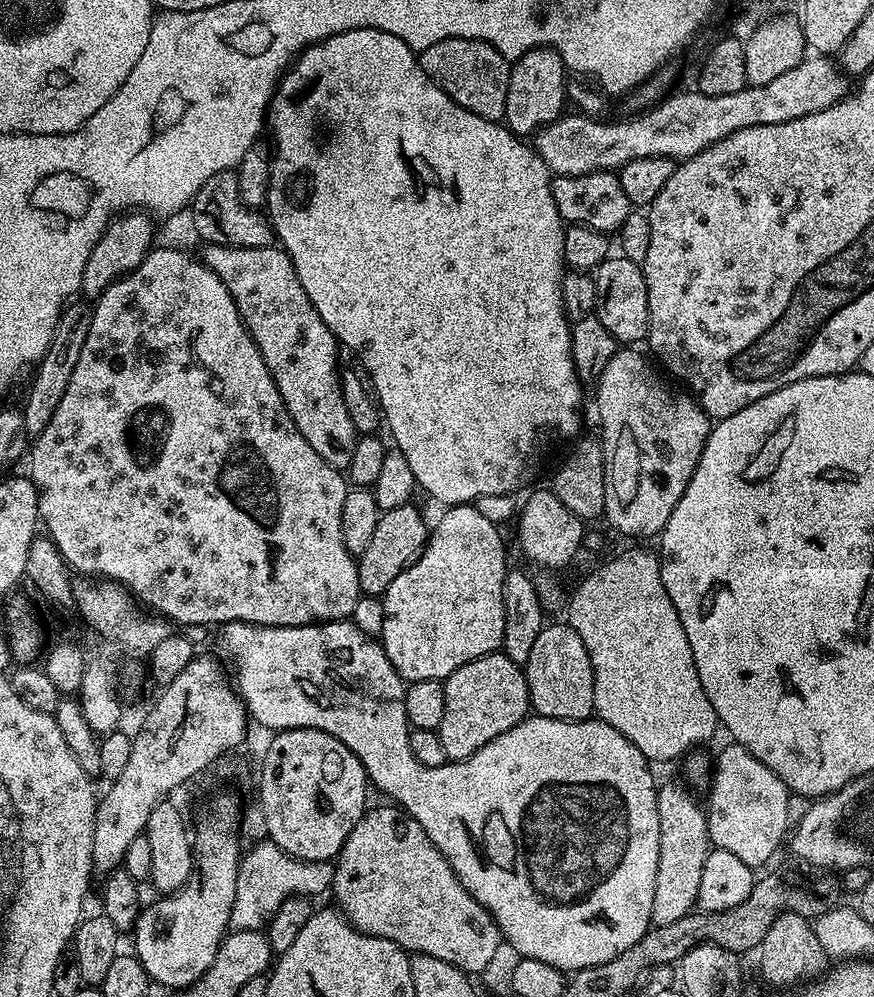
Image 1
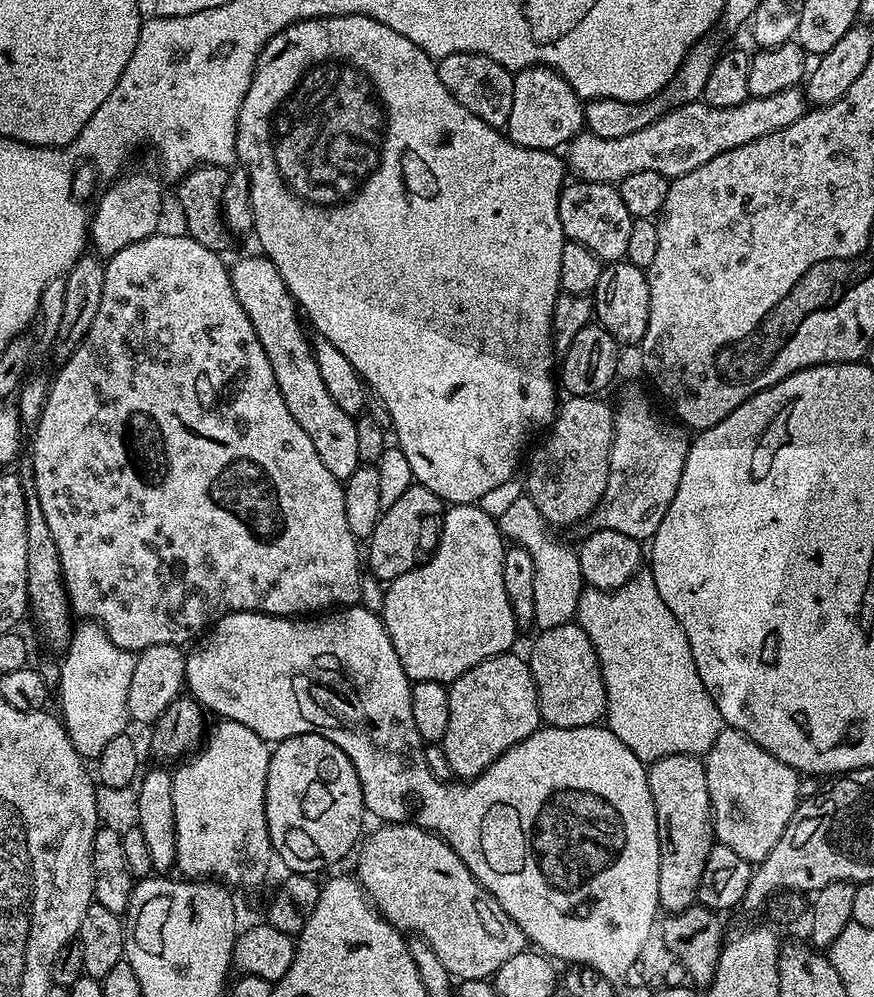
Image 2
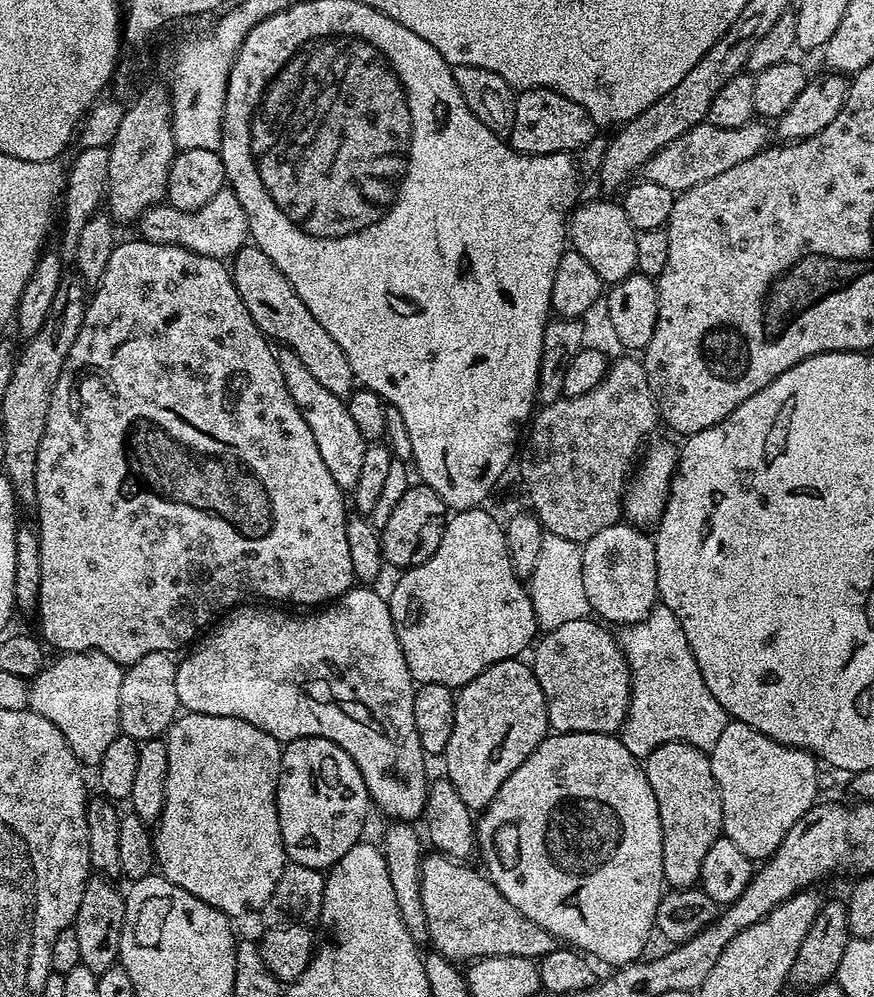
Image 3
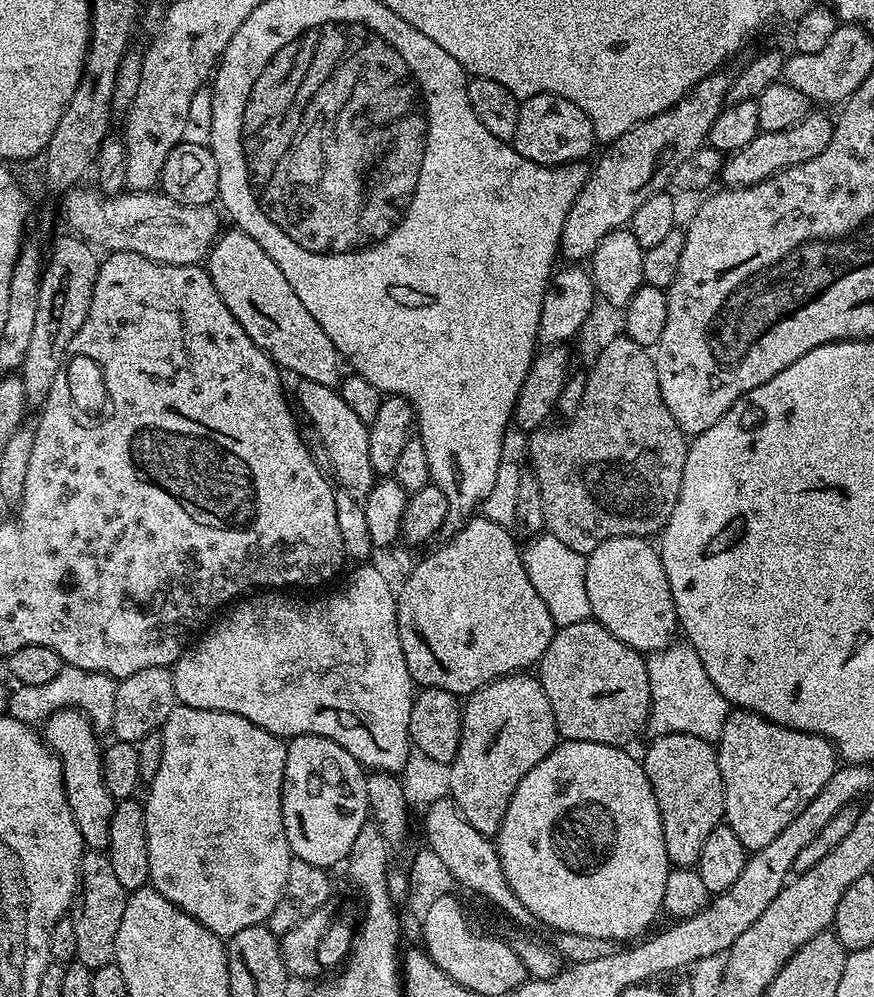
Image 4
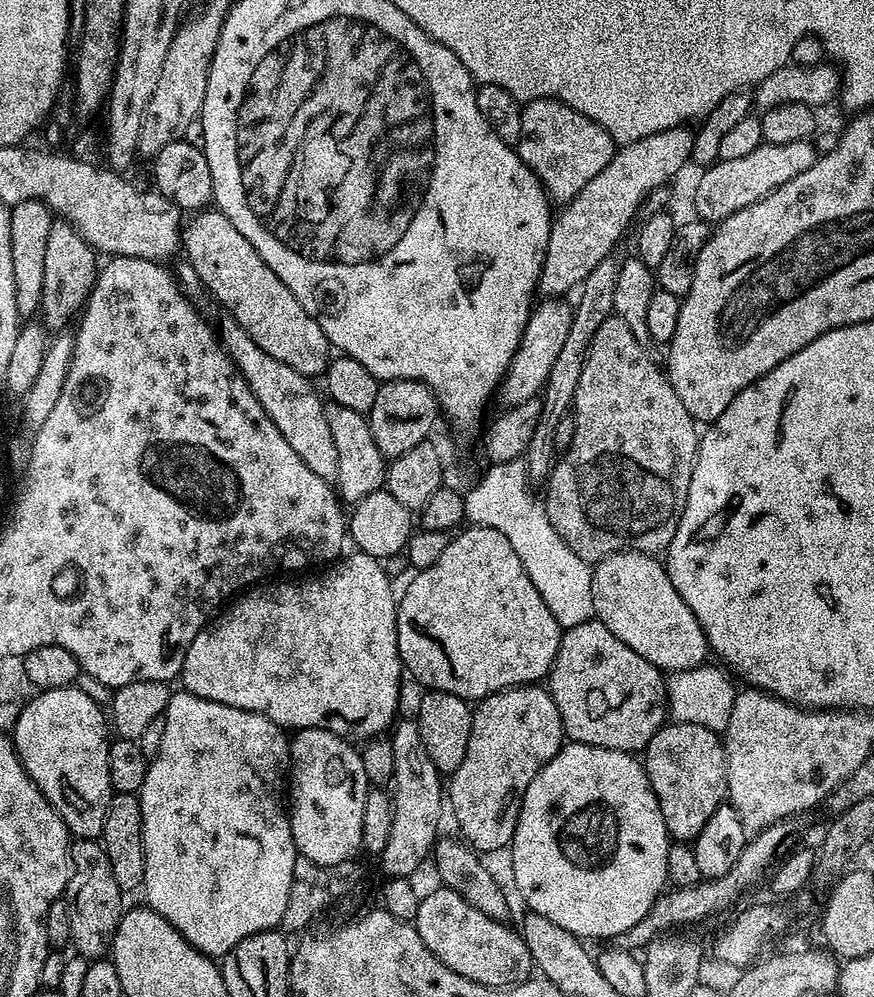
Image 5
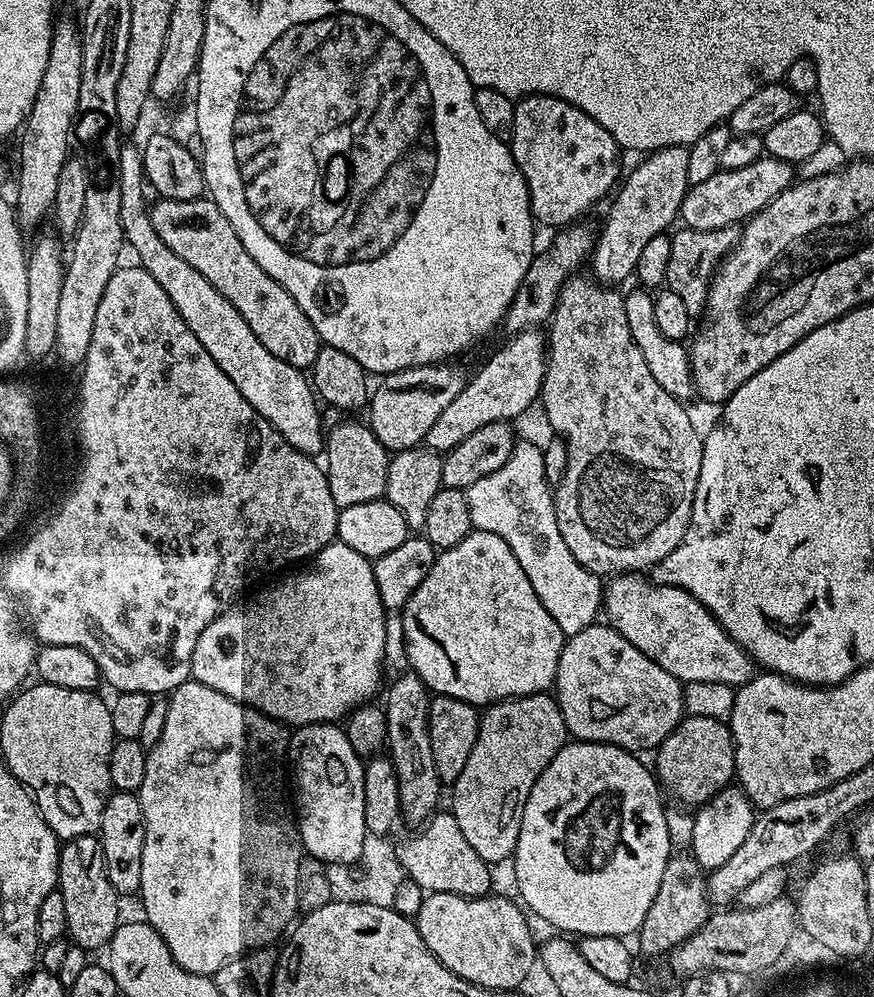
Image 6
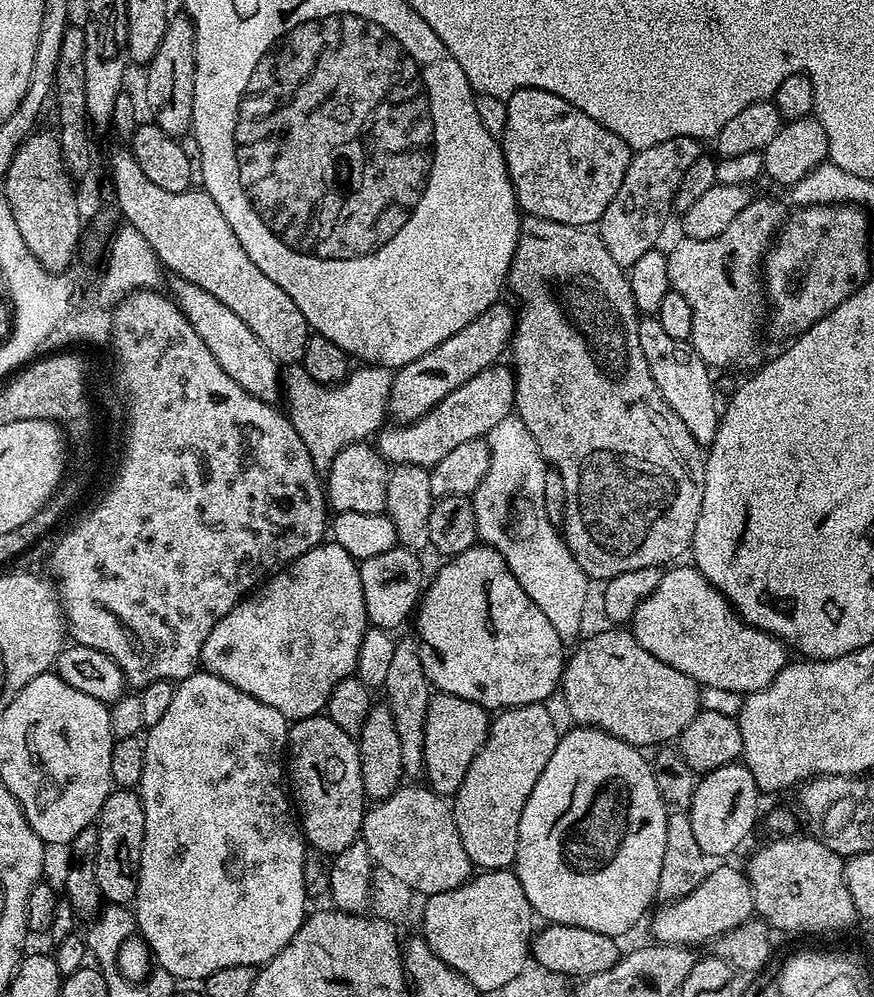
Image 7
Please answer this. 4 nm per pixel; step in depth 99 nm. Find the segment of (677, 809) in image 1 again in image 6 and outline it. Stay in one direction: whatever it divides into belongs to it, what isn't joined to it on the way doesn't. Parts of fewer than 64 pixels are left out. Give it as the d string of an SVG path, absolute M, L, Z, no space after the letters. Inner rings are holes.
M685 715L671 734L655 749L654 775L685 806L699 806L733 783L736 751L731 727L718 718ZM668 787L668 788L667 788Z

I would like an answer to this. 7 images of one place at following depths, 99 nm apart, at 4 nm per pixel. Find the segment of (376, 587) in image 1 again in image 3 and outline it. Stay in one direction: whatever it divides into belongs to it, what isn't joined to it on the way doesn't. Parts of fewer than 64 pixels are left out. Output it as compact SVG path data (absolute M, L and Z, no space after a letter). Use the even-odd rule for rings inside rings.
M423 482L413 483L402 494L398 506L394 506L390 518L386 518L386 526L379 529L381 554L383 563L407 570L416 568L422 562L426 562L438 550L438 542L442 542L444 525L448 522L450 509L447 504L438 498L438 494L430 485Z

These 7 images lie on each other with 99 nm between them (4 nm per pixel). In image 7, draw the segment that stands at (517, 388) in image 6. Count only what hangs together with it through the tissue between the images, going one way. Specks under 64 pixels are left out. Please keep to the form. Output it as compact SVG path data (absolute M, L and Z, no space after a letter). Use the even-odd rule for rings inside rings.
M493 366L487 372L480 372L474 378L470 378L470 382L462 382L462 386L458 386L458 390L450 390L450 394L446 394L446 398L442 398L442 402L438 402L438 406L434 406L426 414L422 414L422 418L409 424L393 423L392 428L381 427L374 440L376 451L392 466L413 464L431 469L432 465L442 462L442 458L446 458L446 454L450 454L450 450L462 446L462 442L487 437L488 432L494 430L494 426L498 426L498 422L502 422L502 418L513 415L516 403L516 377L511 367L500 367Z

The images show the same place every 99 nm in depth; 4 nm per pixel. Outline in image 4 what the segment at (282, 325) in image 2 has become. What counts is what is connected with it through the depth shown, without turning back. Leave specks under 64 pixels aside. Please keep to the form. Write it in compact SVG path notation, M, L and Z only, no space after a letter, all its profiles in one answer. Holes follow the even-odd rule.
M300 380L297 385L296 398L300 402L301 410L316 430L316 436L320 439L329 462L332 463L331 475L335 483L362 502L368 497L378 479L374 466L370 464L368 425L362 422L362 418L358 418L358 414L354 414L354 410L350 410L350 406L346 406L336 388L309 380Z

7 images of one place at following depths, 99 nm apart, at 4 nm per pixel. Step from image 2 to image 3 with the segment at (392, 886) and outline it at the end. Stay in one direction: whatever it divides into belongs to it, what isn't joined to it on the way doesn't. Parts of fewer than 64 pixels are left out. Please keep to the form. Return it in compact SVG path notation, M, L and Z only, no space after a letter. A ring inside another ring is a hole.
M443 854L425 855L420 862L420 889L422 890L422 906L426 908L426 922L430 930L430 944L445 959L453 962L471 962L485 960L487 956L521 956L527 960L539 961L558 947L558 941L550 930L538 926L538 922L530 922L526 914L514 910L506 898L496 889L483 871L475 872L467 868L467 863L454 860Z

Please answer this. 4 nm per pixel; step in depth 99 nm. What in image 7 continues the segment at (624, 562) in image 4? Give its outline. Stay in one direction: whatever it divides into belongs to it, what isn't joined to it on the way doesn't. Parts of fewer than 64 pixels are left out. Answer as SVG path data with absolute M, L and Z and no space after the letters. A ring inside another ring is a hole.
M680 566L669 567L655 581L652 592L630 617L632 637L640 643L642 650L650 650L658 662L666 662L666 666L682 670L682 674L694 678L701 686L719 686L721 690L734 690L741 694L770 686L770 682L774 682L777 674L790 663L790 652L786 645L777 636L747 624L733 610L732 603L713 584L708 583L708 579L695 566L676 567Z

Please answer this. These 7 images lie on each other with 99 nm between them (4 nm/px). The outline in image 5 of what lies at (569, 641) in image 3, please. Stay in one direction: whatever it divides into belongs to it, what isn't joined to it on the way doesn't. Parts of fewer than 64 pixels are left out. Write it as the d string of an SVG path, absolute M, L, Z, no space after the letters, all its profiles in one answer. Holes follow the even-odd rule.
M595 618L561 635L546 687L558 706L565 737L574 744L640 754L669 715L665 673L634 654Z

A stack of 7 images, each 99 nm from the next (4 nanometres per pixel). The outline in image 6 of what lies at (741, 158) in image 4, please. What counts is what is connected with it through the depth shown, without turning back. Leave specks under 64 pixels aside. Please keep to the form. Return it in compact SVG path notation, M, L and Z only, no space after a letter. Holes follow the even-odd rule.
M763 155L758 162L738 170L723 169L706 182L691 185L680 207L679 219L683 227L694 230L718 230L743 225L754 214L761 212L778 194L794 183L793 165L770 155Z

